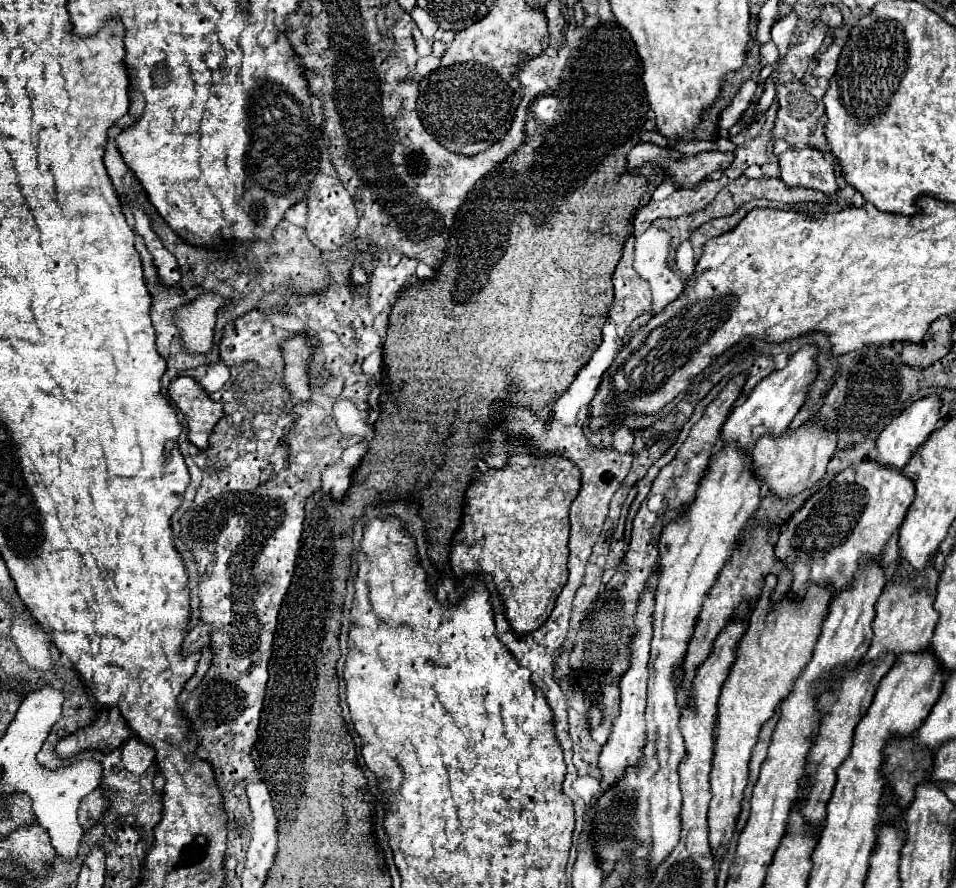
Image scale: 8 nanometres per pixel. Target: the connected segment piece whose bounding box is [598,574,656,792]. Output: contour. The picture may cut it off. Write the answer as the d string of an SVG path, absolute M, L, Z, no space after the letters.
M652 574L652 580L648 582L648 588L638 604L636 610L636 636L632 640L632 662L628 672L620 680L620 716L612 724L612 732L608 742L604 744L600 752L600 770L602 770L602 792L608 790L610 784L614 784L622 774L624 768L636 764L640 758L640 748L644 746L644 708L646 708L646 682L648 682L648 652L650 652L650 640L652 640L652 588L656 588L656 574Z

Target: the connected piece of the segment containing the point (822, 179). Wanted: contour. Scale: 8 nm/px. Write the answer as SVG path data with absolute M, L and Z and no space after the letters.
M798 148L782 152L778 164L782 170L780 178L790 188L800 186L820 190L826 198L834 196L838 190L832 164L816 148Z

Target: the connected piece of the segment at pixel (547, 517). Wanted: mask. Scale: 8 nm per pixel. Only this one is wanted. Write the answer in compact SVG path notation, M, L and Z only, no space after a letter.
M512 440L512 446L514 454L504 470L488 470L468 488L464 518L452 538L450 566L456 578L462 578L470 572L490 574L502 598L504 616L508 618L512 632L526 636L548 620L558 592L564 588L568 578L568 510L580 490L580 470L572 466L570 460L560 456L530 456L520 440Z

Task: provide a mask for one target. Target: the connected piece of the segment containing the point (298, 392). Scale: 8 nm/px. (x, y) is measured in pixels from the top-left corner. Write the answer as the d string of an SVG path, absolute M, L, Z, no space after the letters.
M294 336L288 342L284 342L282 348L284 348L284 362L286 362L284 386L294 398L308 400L310 386L306 374L306 360L312 354L312 344L308 342L306 336Z

